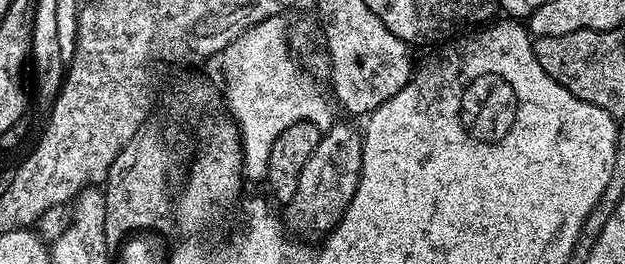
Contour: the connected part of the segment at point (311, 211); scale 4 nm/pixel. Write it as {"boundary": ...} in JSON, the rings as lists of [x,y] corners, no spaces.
{"boundary":[[[332,124],[331,128],[320,136],[313,155],[309,155],[309,163],[305,163],[301,179],[297,179],[293,199],[286,202],[286,228],[292,234],[319,233],[318,235],[334,229],[357,191],[362,166],[363,138],[360,130],[355,130],[351,125]]]}

